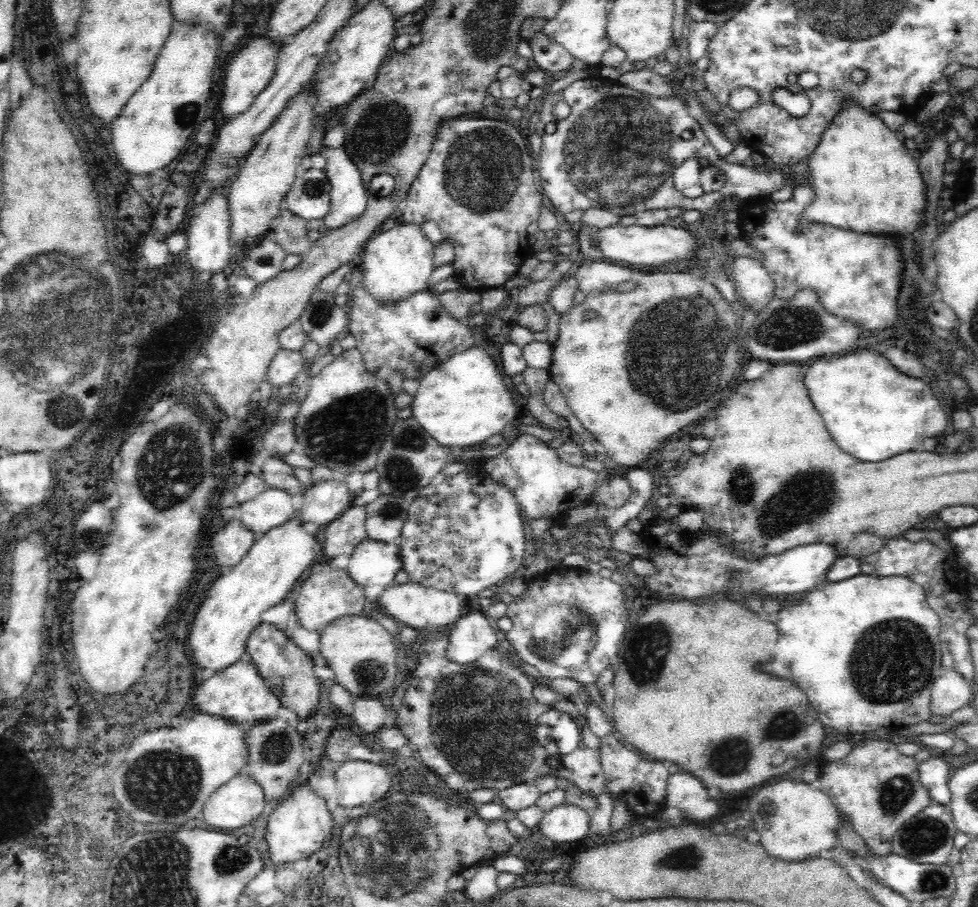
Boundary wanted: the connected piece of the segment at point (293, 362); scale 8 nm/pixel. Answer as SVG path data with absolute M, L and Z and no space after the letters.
M279 348L271 360L264 378L272 388L280 388L284 384L291 383L296 375L302 372L304 366L306 366L306 362L299 351L292 352Z

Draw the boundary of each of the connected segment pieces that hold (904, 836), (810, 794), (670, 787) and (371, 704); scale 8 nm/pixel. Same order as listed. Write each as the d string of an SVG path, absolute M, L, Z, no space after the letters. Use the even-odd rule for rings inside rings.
M933 803L922 812L909 818L893 836L892 853L905 856L920 864L941 865L946 862L953 847L953 838L958 828L953 821L950 807Z
M782 780L756 791L748 802L761 844L774 858L800 862L818 857L822 850L832 850L838 841L839 812L825 792L812 790L803 781Z
M671 769L666 780L666 804L682 808L684 818L710 820L718 810L718 804L708 796L708 790L691 773Z
M380 697L370 699L354 698L349 720L355 730L362 730L362 734L366 732L377 734L387 725L384 722L387 710L381 703Z

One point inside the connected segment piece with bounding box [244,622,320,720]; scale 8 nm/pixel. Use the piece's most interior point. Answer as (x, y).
(287, 670)

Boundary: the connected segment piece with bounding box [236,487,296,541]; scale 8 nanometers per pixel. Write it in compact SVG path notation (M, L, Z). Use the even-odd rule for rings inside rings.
M271 487L236 508L241 524L252 531L256 541L260 535L264 535L268 530L282 525L296 515L291 504L291 495Z

